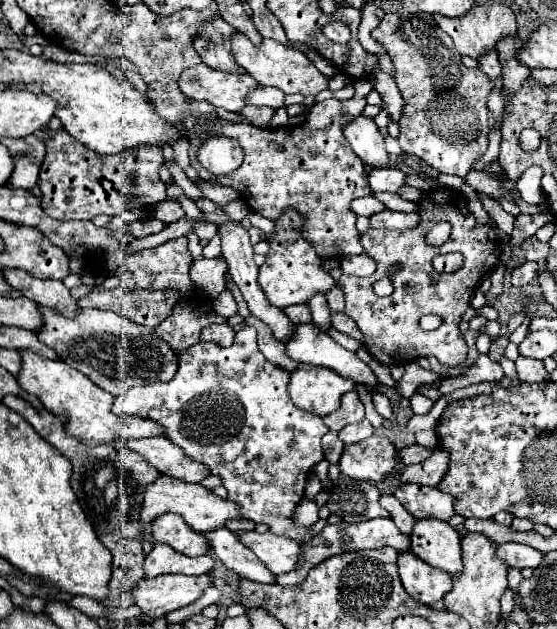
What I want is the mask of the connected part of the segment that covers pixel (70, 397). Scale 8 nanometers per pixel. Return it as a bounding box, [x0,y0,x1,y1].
[17,350,163,446]

